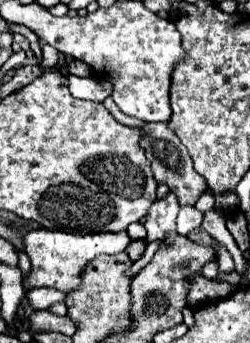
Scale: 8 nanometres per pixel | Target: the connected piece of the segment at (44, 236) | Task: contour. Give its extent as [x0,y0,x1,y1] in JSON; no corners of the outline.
[22,228,130,294]

